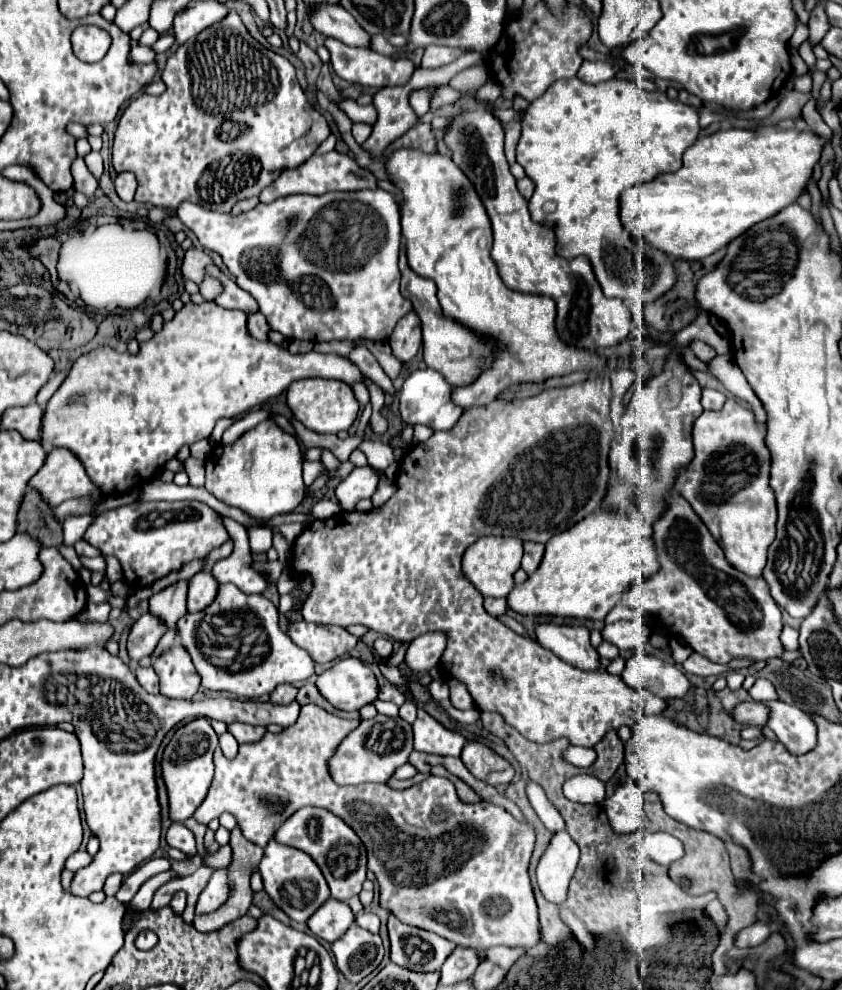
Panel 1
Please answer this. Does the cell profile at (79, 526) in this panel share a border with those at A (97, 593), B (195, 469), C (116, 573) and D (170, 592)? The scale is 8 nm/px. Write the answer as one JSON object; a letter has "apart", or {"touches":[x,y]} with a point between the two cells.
{"A":"apart","B":"apart","C":"apart","D":"apart"}

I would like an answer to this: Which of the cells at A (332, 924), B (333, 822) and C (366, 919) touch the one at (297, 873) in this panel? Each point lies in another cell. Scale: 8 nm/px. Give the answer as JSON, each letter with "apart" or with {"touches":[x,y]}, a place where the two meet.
{"A":{"touches":[316,910]},"B":{"touches":[311,857]},"C":"apart"}

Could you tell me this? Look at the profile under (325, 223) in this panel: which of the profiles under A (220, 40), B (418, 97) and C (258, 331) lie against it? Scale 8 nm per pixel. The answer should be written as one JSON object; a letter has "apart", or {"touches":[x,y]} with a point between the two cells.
{"A":{"touches":[202,206]},"B":"apart","C":{"touches":[266,320]}}

